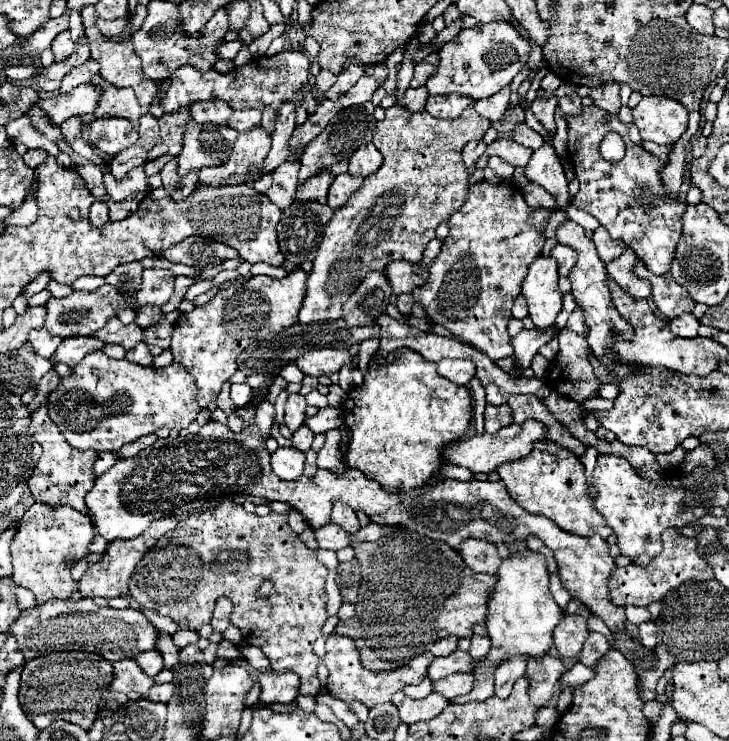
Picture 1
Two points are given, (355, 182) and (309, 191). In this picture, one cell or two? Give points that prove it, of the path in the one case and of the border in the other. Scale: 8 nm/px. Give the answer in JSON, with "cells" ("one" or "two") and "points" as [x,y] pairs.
{"cells":"two","points":[[326,204],[328,199],[329,187],[331,186],[331,183],[333,183],[336,177]]}

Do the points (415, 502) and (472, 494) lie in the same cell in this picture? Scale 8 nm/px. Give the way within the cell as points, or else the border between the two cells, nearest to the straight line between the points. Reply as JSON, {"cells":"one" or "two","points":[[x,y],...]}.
{"cells":"one","points":[[466,505]]}

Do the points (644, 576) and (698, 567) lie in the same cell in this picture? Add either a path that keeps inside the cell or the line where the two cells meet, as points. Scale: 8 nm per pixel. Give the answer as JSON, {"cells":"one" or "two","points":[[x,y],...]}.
{"cells":"one","points":[[667,563],[691,561]]}

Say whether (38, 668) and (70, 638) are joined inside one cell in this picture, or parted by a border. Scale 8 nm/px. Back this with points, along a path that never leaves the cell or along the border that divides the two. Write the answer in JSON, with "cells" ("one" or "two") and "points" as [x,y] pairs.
{"cells":"two","points":[[26,661],[32,661],[37,659],[37,657],[57,651],[79,650],[97,652],[105,657],[107,661],[111,661],[114,664]]}

